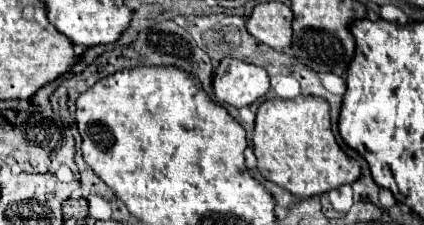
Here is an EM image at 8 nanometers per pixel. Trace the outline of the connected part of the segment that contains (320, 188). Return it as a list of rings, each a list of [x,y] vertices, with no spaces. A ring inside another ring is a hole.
[[[296,97],[296,99],[270,99],[258,107],[256,113],[256,129],[254,129],[254,155],[258,159],[256,167],[260,175],[284,189],[288,189],[294,197],[308,199],[316,195],[324,195],[340,185],[354,183],[360,177],[360,167],[356,159],[350,159],[334,139],[330,125],[330,105],[322,97]]]

